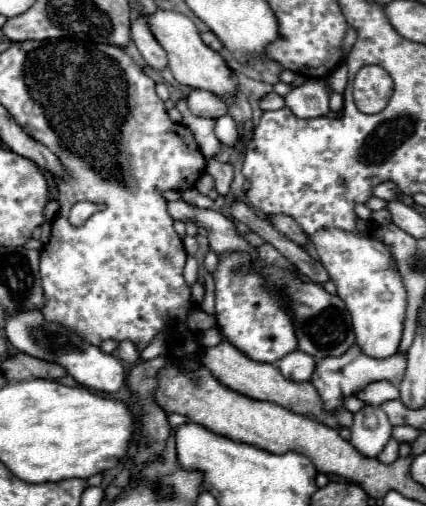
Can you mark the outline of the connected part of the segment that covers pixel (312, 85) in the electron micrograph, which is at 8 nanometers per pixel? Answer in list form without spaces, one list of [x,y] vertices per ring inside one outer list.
[[[309,79],[301,87],[295,87],[287,97],[287,107],[301,119],[313,119],[327,115],[331,97],[331,85],[327,79]]]

